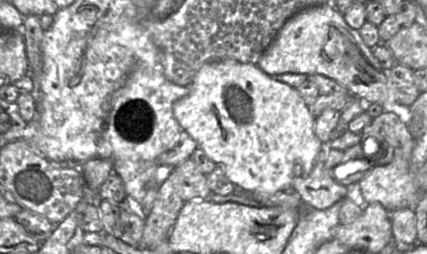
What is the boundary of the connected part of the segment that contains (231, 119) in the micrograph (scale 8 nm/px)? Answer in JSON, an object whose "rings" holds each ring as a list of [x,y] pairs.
{"rings":[[[232,59],[204,64],[194,76],[189,93],[173,103],[173,114],[182,130],[198,144],[206,156],[220,167],[238,191],[273,194],[290,191],[295,166],[302,166],[302,177],[311,173],[324,143],[315,135],[315,118],[298,91],[274,80],[257,65]]]}

